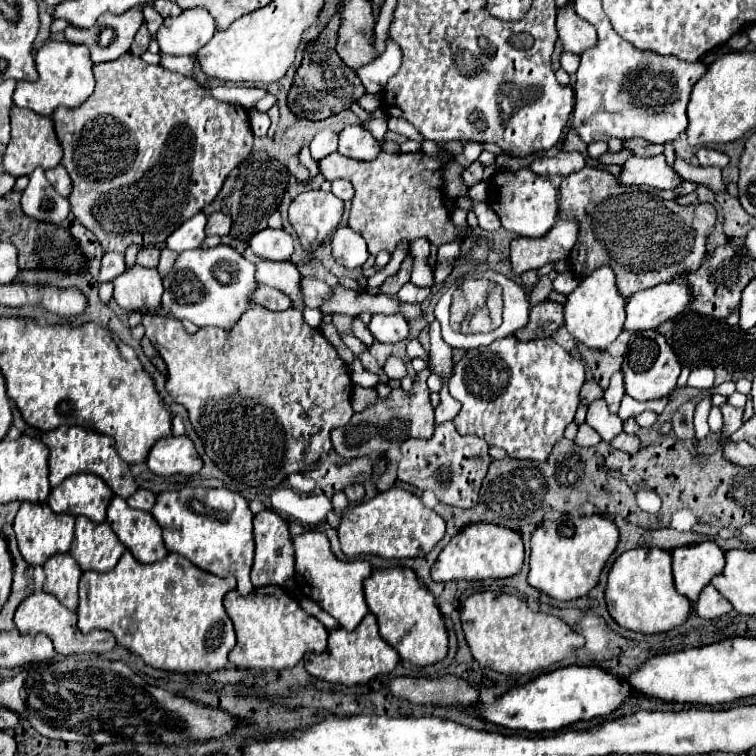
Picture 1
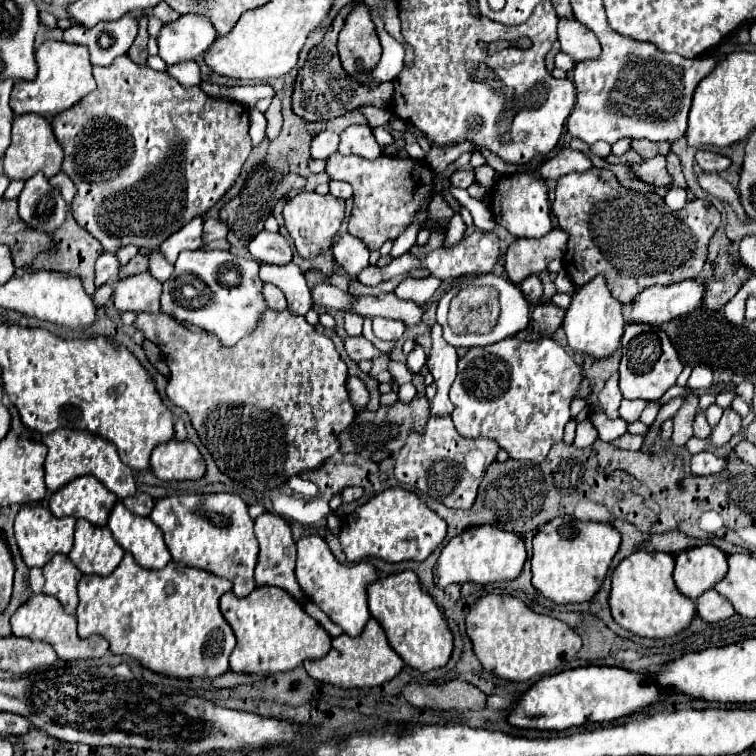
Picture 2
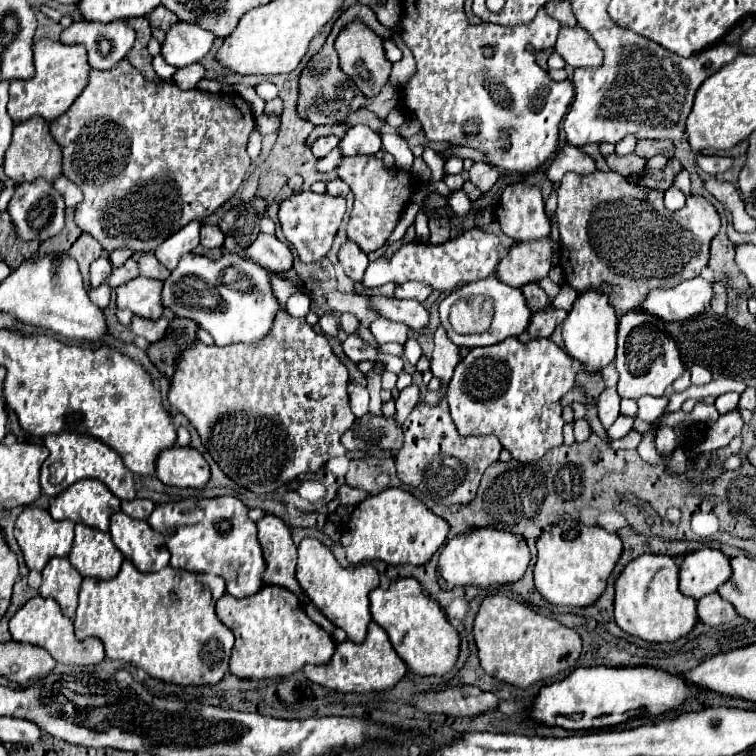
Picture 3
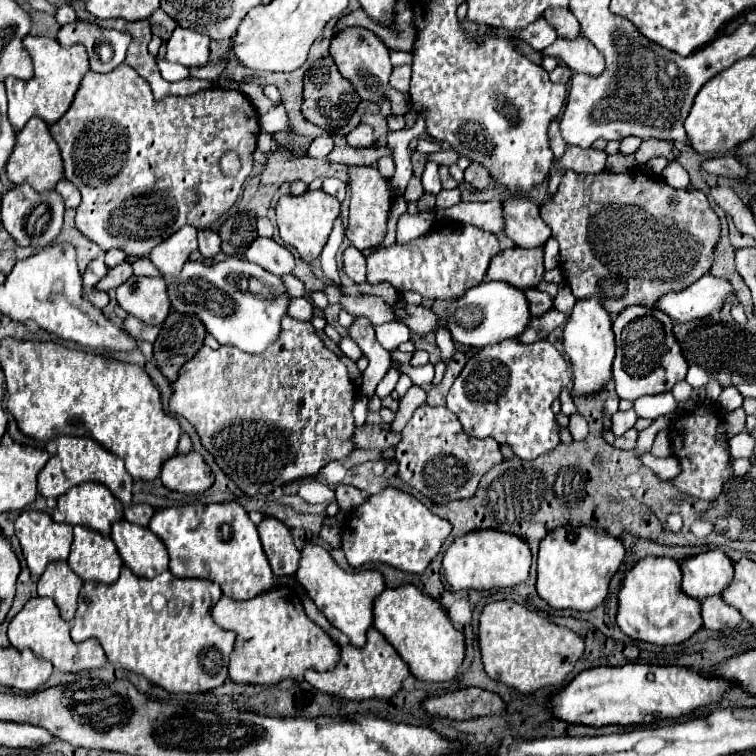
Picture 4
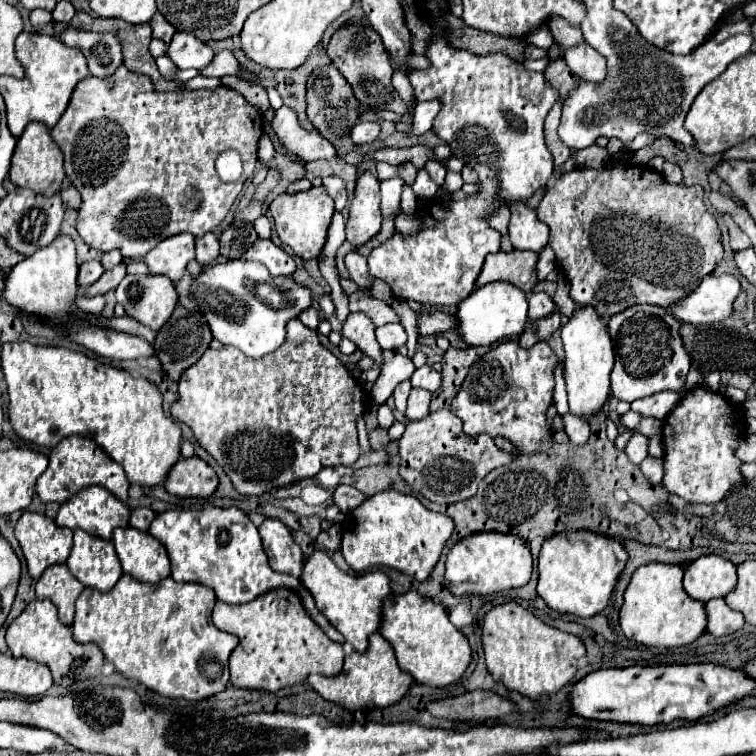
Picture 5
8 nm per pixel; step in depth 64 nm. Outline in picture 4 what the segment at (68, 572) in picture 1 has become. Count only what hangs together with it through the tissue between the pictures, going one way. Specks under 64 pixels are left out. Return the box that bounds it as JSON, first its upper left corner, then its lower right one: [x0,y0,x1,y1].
[38,562,84,622]

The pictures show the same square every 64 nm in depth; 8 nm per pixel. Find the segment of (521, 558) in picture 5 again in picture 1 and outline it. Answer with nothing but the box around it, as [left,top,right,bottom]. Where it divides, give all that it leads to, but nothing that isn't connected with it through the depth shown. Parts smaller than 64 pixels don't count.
[432,524,524,582]

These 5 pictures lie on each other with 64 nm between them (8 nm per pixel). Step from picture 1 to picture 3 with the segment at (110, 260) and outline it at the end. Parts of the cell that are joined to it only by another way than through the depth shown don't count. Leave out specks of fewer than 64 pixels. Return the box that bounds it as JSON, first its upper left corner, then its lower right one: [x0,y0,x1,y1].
[90,256,112,288]

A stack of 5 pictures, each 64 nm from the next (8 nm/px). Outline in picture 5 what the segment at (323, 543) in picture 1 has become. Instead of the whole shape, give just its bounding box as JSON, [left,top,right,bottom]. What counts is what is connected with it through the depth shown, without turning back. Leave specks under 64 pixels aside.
[302,550,390,652]

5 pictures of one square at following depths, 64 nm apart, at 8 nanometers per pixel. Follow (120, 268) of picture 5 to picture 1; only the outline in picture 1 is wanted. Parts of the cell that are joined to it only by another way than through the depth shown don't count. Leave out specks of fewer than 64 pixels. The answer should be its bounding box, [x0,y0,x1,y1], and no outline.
[134,248,160,268]

